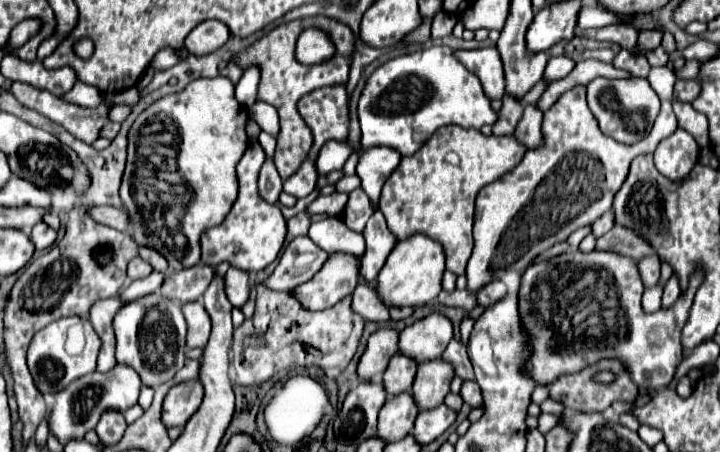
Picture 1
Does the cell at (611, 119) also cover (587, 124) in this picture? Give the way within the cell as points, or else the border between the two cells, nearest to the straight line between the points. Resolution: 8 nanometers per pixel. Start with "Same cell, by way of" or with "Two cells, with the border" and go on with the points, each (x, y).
Two cells, with the border (586, 97), (590, 112), (593, 112), (593, 115), (597, 118), (598, 128), (601, 128), (601, 131), (607, 137), (612, 137), (615, 141), (626, 143)

